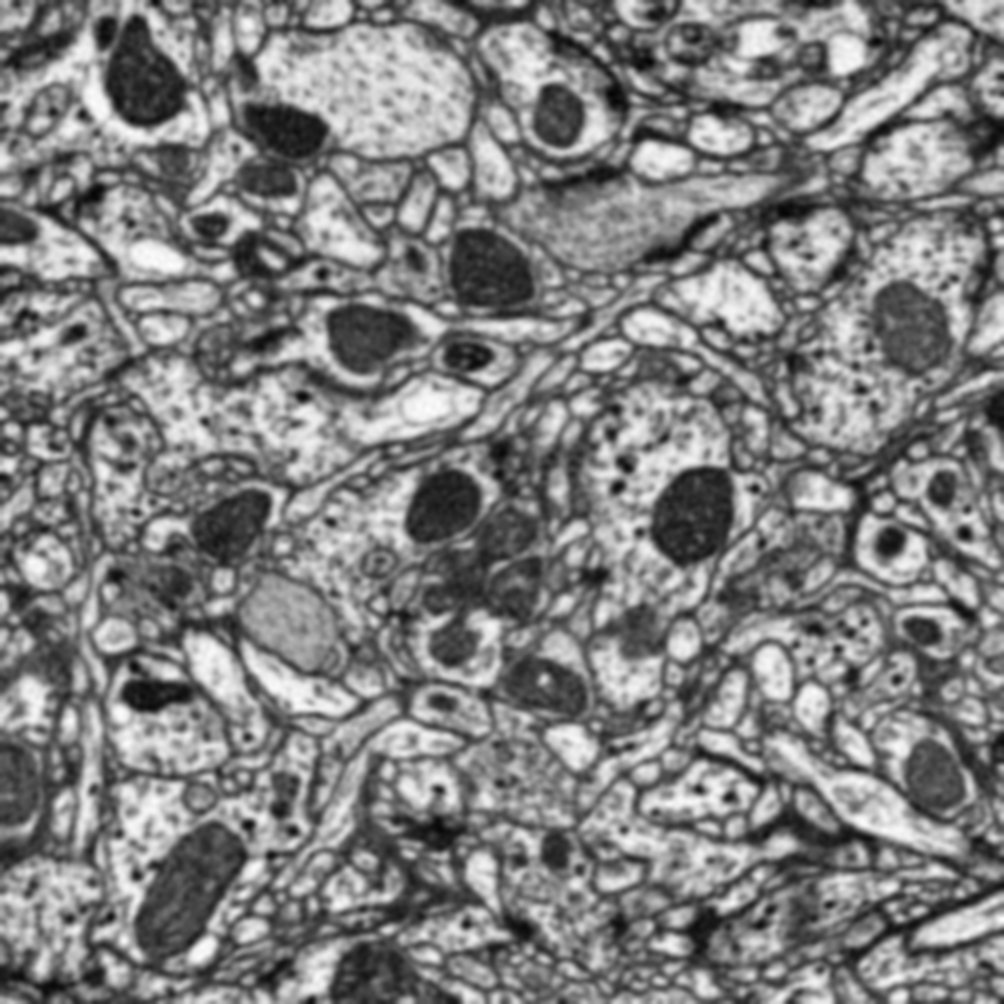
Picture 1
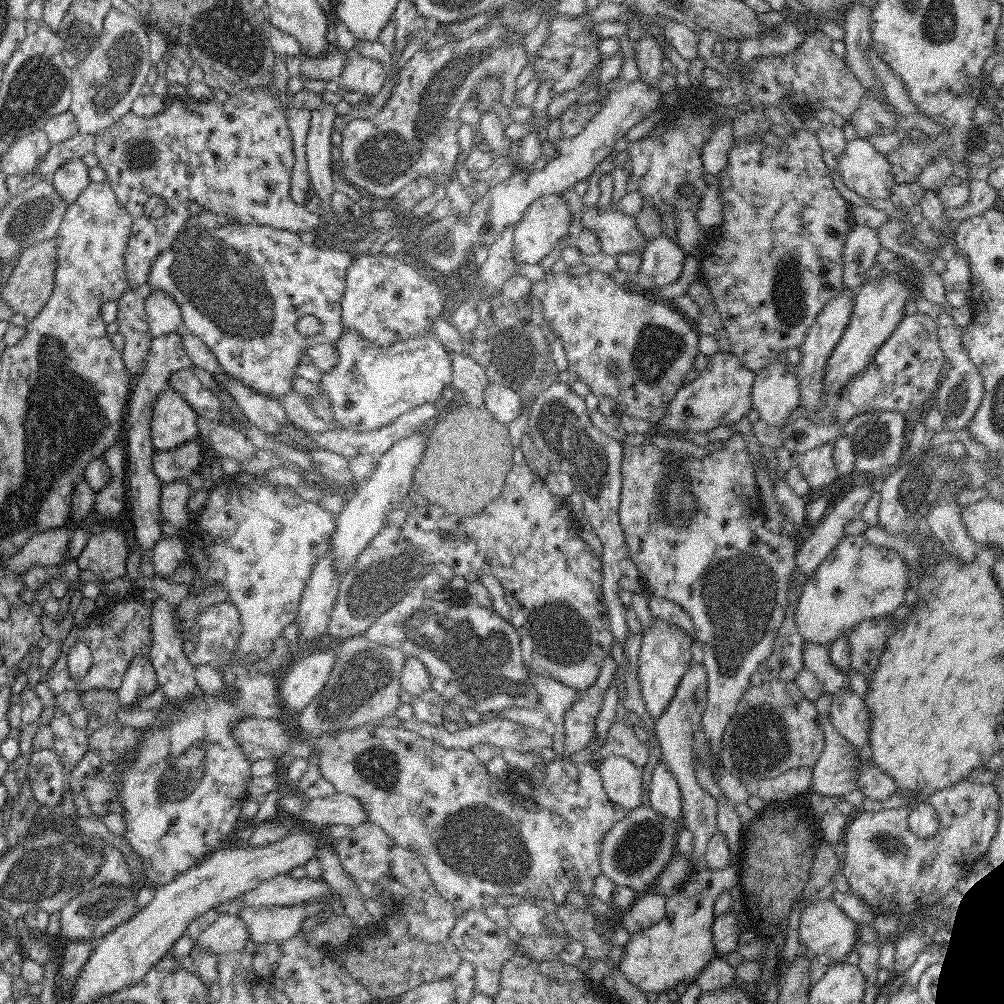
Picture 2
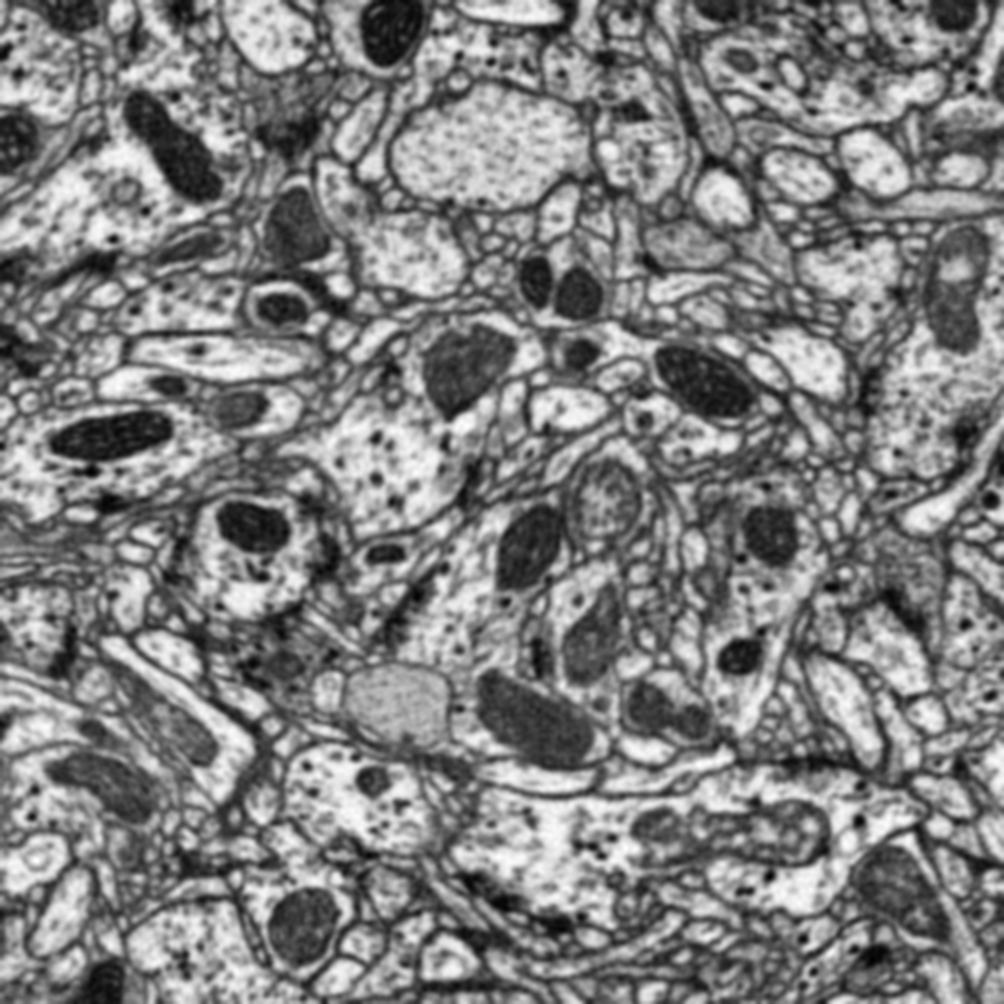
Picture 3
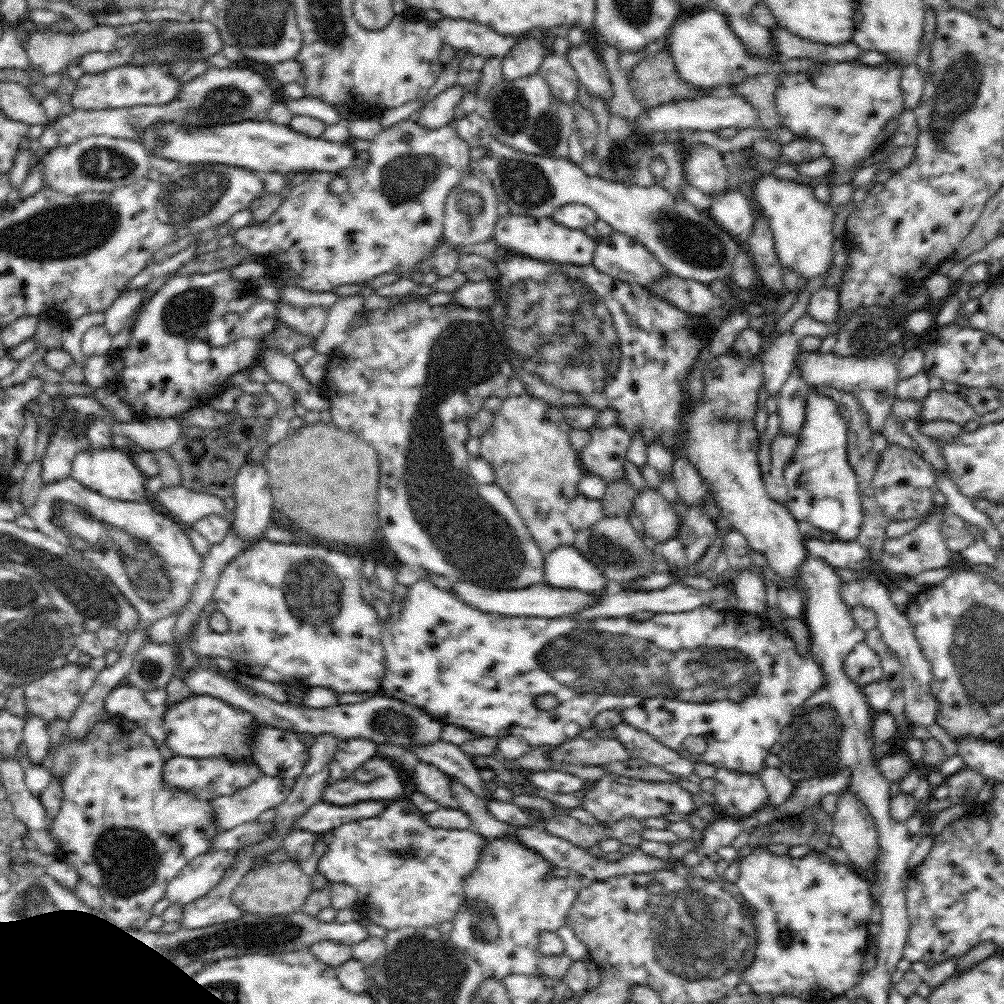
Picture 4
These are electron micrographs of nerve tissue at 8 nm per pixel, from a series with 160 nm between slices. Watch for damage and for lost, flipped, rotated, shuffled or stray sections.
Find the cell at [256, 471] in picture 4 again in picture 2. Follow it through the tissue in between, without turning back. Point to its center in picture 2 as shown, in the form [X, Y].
[504, 404]

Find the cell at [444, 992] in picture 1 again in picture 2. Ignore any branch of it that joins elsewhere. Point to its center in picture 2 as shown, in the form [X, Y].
[43, 406]

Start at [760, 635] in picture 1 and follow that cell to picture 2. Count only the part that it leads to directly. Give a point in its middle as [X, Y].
[319, 991]

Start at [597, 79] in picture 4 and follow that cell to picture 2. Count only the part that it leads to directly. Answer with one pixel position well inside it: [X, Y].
[834, 774]

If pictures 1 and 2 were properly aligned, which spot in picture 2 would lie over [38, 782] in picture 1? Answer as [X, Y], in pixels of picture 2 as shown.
[365, 189]

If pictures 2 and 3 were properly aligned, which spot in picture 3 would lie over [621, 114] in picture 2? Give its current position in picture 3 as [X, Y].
[21, 587]

